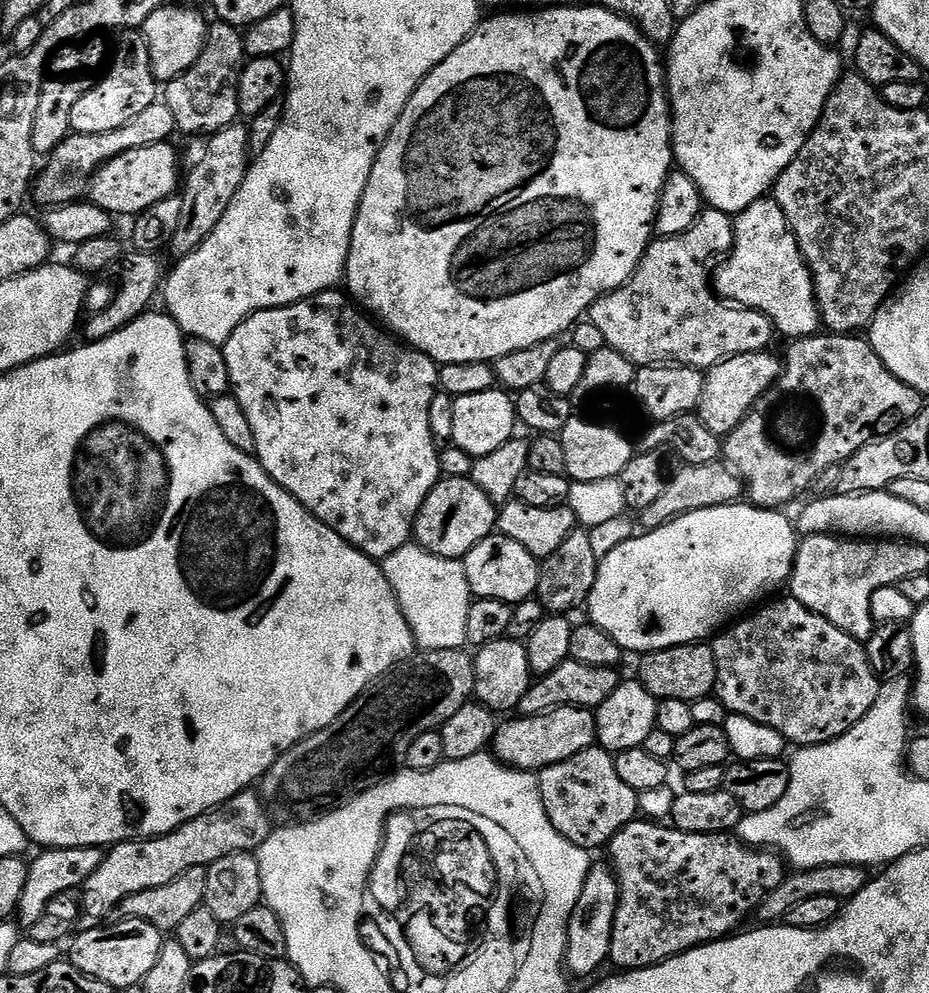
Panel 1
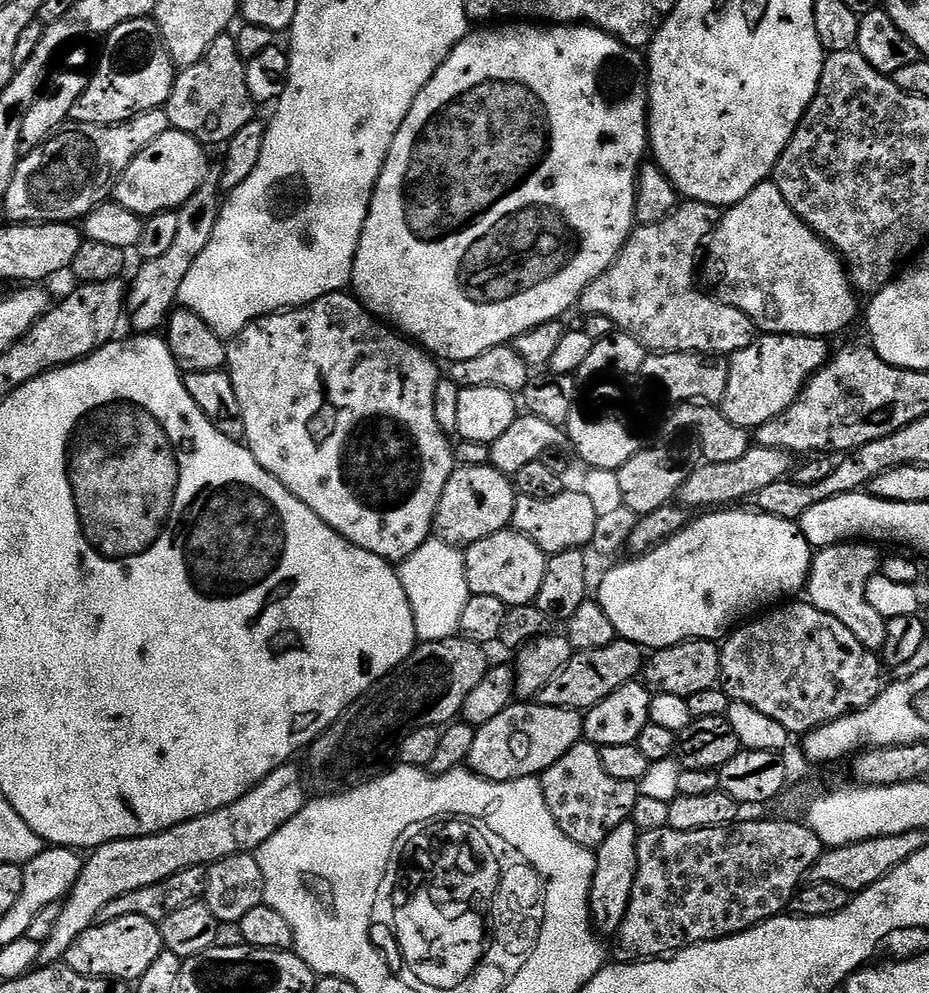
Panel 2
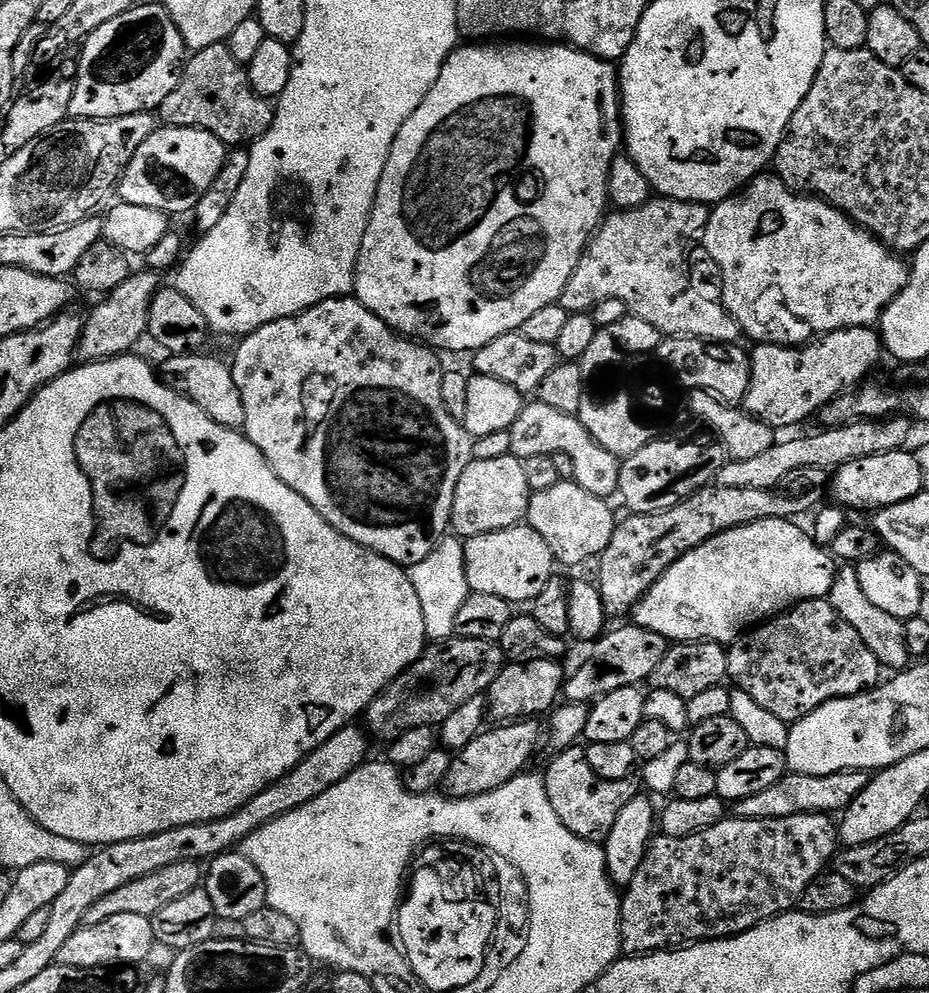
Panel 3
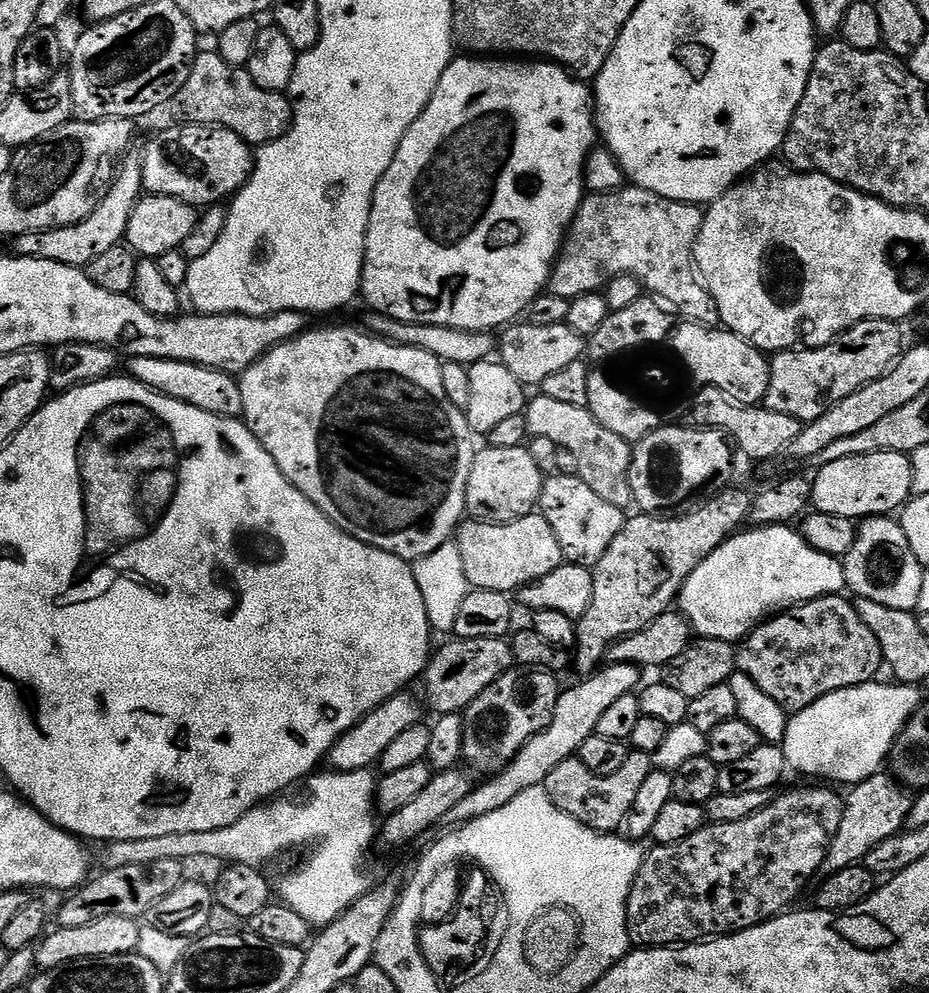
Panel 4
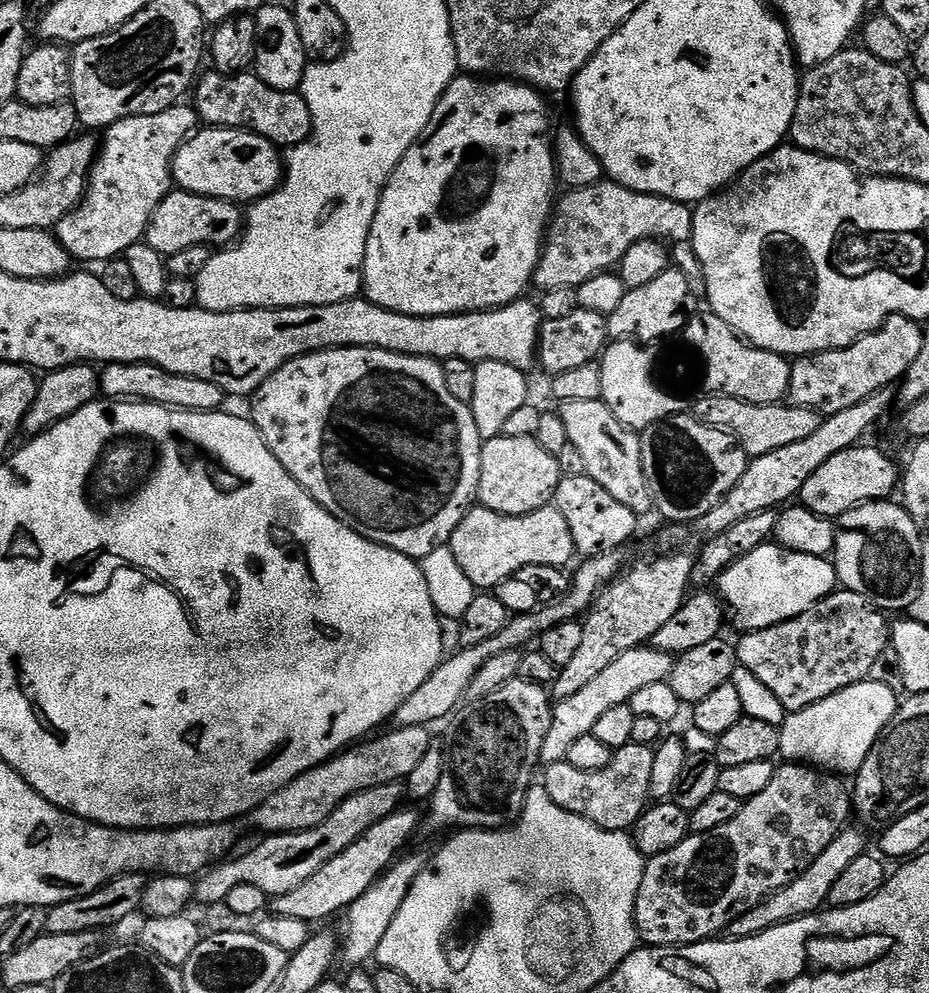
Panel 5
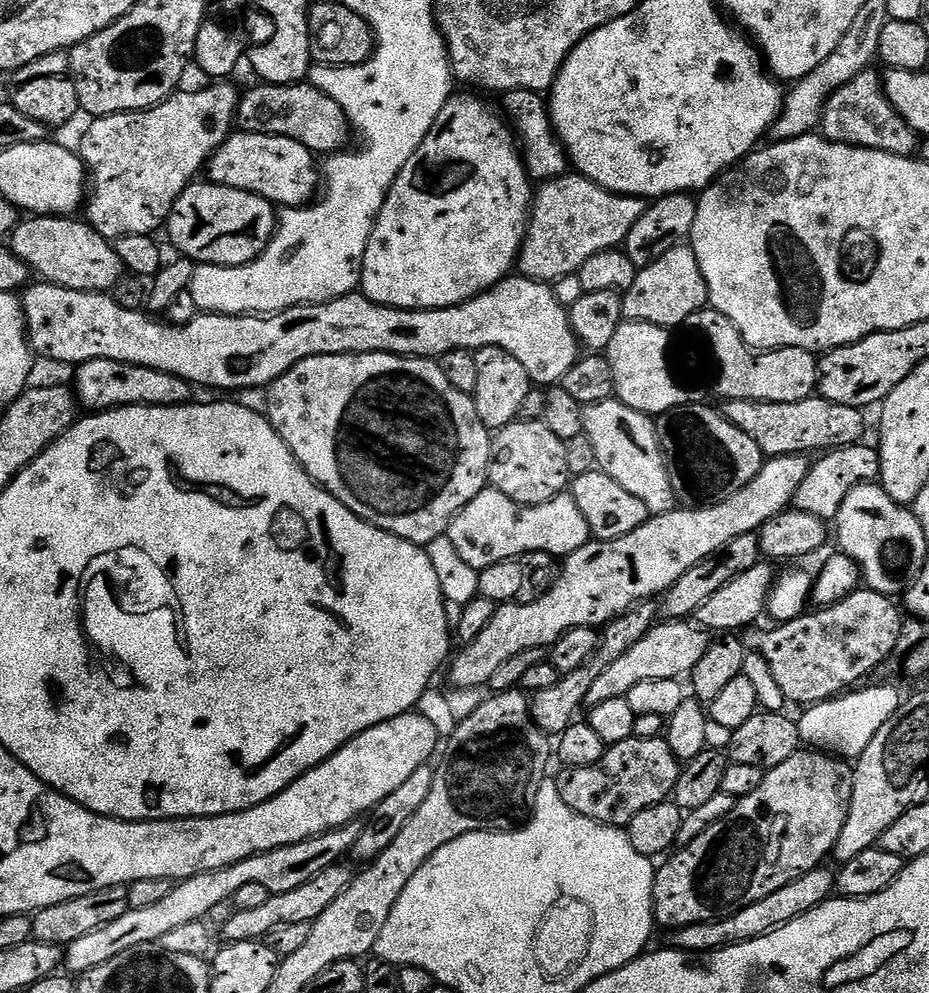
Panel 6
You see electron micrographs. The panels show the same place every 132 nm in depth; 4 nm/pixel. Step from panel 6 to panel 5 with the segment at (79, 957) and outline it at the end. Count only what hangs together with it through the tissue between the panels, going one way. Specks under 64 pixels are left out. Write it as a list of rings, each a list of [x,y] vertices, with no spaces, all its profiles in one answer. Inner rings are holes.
[[[399,780],[370,786],[370,790],[355,792],[350,798],[342,801],[318,826],[301,832],[278,832],[265,835],[261,844],[254,845],[249,852],[242,853],[237,860],[228,858],[207,869],[202,876],[204,881],[195,885],[195,899],[201,900],[201,905],[204,906],[222,903],[227,901],[230,893],[238,886],[258,886],[258,890],[262,890],[270,898],[290,894],[290,890],[298,890],[298,886],[302,886],[302,882],[306,882],[306,878],[318,874],[318,870],[322,870],[322,866],[326,866],[326,862],[330,862],[330,858],[342,854],[342,850],[346,850],[346,846],[354,846],[354,842],[358,842],[358,838],[362,838],[362,834],[366,834],[366,830],[370,830],[370,826],[378,826],[378,822],[382,822],[382,818],[390,818],[390,814],[401,811],[403,804],[400,803],[405,803],[405,800],[406,788]]]

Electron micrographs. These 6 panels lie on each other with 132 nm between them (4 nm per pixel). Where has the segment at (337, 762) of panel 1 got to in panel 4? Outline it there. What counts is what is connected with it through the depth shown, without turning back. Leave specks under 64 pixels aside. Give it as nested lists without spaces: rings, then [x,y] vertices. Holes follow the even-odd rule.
[[[452,638],[449,640],[450,640],[449,644],[444,644],[441,646],[441,648],[439,645],[439,647],[437,647],[435,651],[433,651],[428,662],[428,667],[425,668],[424,675],[422,677],[422,685],[424,684],[424,696],[425,696],[425,697],[423,696],[423,699],[426,701],[426,704],[427,704],[426,699],[428,699],[429,706],[433,708],[434,710],[433,713],[436,713],[436,714],[443,714],[446,712],[463,713],[464,709],[470,706],[470,702],[474,702],[474,698],[478,698],[478,694],[482,694],[482,690],[486,690],[486,686],[490,686],[491,684],[493,684],[493,682],[497,680],[503,672],[513,671],[513,668],[514,668],[514,661],[512,658],[512,645],[511,643],[509,643],[507,639],[470,638],[469,640],[458,640],[458,639]]]

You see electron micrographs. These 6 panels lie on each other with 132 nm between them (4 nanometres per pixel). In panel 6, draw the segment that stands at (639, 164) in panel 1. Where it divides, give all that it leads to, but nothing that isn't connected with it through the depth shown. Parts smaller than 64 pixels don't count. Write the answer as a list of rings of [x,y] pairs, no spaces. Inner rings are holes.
[[[459,94],[449,96],[446,106],[442,106],[442,114],[438,114],[434,126],[430,126],[430,134],[422,138],[422,146],[418,146],[414,154],[410,154],[410,162],[402,166],[398,178],[392,183],[392,189],[388,191],[386,202],[370,234],[370,242],[366,246],[360,271],[359,286],[359,291],[367,300],[373,300],[375,304],[381,304],[387,308],[452,308],[455,304],[481,296],[517,267],[520,247],[524,245],[524,238],[528,231],[534,184],[528,178],[528,169],[524,166],[522,152],[509,121],[499,111],[497,112],[486,101],[479,100],[476,96],[459,96]]]

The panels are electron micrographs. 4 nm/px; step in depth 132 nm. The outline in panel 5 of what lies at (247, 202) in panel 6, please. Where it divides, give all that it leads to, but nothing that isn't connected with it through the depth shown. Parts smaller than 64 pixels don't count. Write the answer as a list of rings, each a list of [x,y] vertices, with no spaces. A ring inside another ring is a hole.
[[[169,191],[154,210],[148,223],[146,243],[154,246],[165,258],[178,254],[190,246],[228,246],[239,237],[242,231],[242,212],[230,200],[219,200],[193,192]]]

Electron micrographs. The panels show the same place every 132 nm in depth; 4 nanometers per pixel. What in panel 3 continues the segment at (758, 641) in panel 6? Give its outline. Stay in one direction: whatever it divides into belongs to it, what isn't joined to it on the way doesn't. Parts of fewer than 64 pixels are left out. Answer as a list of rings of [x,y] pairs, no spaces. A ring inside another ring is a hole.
[[[826,598],[793,604],[745,631],[727,650],[728,680],[789,726],[826,702],[870,692],[882,680],[880,663],[870,654],[870,646]]]

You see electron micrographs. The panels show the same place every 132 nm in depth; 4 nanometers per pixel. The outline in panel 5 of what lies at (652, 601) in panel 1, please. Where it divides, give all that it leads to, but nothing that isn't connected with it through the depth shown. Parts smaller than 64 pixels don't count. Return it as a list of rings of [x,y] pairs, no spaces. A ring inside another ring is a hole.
[[[775,542],[758,546],[758,550],[734,562],[718,581],[718,595],[729,613],[736,612],[736,624],[741,633],[786,622],[810,610],[810,606],[837,588],[836,565],[831,559],[792,552]]]

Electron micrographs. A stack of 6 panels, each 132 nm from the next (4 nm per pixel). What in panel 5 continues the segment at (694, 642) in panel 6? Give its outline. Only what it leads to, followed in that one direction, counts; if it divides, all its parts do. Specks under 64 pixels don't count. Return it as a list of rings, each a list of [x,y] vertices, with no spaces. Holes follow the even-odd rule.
[[[641,646],[634,650],[626,650],[626,654],[621,654],[616,661],[610,662],[610,666],[606,666],[606,670],[601,670],[584,689],[578,690],[578,694],[570,694],[570,698],[565,700],[556,700],[552,710],[550,734],[546,734],[546,742],[542,742],[541,765],[547,766],[565,759],[570,746],[574,746],[574,742],[578,742],[578,738],[591,736],[594,730],[594,722],[598,722],[598,718],[602,718],[602,714],[606,714],[606,710],[610,710],[613,706],[619,704],[628,703],[630,698],[634,698],[637,690],[651,686],[653,682],[667,680],[668,675],[672,673],[673,659],[673,653],[655,646]]]

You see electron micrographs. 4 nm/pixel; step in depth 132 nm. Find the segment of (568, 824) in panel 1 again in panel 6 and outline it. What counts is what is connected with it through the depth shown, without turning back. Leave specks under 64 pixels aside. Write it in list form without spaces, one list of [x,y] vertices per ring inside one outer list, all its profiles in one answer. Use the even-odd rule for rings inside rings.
[[[663,735],[654,738],[638,738],[631,736],[626,742],[618,742],[605,747],[602,758],[594,762],[594,766],[582,766],[581,768],[564,768],[561,776],[555,777],[558,786],[558,794],[562,794],[562,802],[570,806],[578,814],[590,818],[599,824],[605,824],[608,828],[627,829],[634,814],[642,814],[646,806],[663,804],[671,797],[674,786],[680,777],[682,764],[670,750],[667,739]]]

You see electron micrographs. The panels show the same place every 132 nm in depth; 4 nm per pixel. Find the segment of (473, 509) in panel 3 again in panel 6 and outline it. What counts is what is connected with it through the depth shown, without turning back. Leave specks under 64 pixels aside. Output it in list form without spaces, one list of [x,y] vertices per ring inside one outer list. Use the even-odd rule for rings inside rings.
[[[513,420],[492,436],[488,484],[516,504],[538,506],[542,502],[550,502],[570,484],[564,440],[552,433],[543,420]]]

